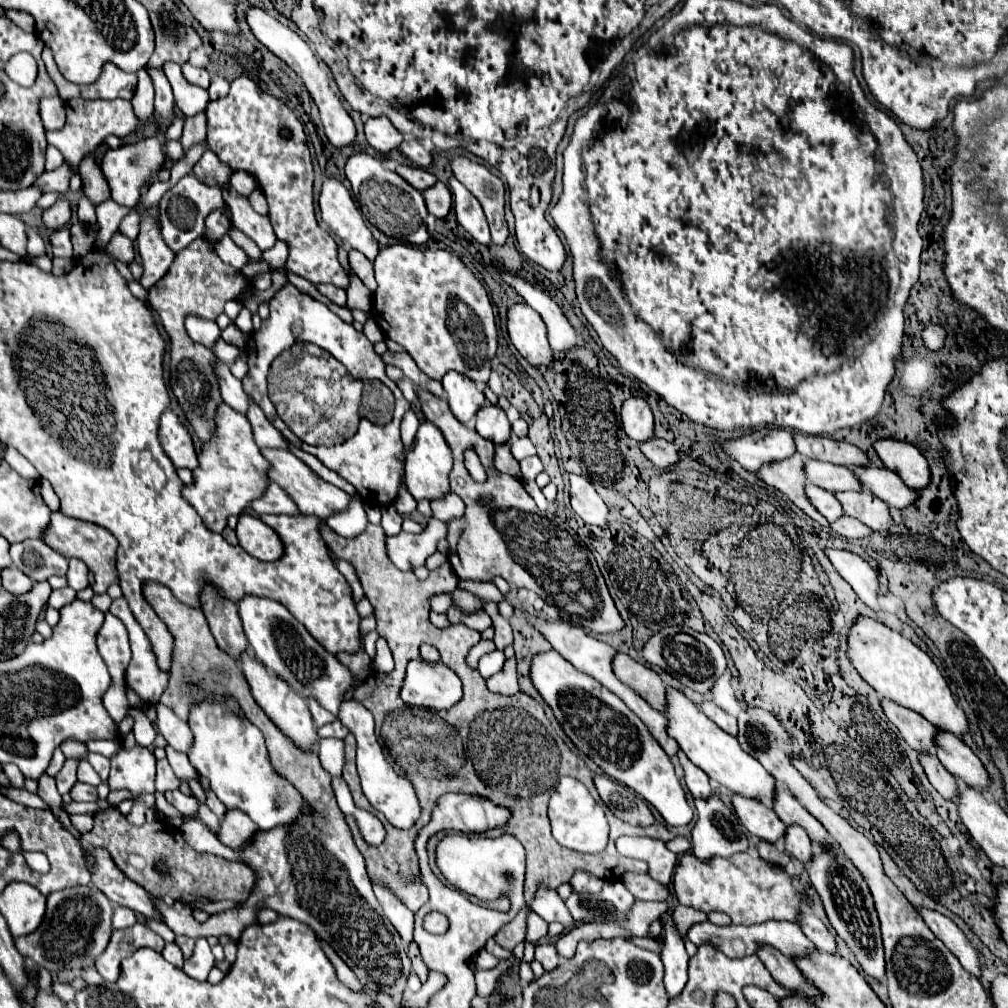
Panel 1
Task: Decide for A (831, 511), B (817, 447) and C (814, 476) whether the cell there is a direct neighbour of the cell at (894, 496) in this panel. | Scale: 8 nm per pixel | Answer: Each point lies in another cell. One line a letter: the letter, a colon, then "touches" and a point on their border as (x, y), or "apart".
A: apart
B: touches (859, 465)
C: touches (857, 478)

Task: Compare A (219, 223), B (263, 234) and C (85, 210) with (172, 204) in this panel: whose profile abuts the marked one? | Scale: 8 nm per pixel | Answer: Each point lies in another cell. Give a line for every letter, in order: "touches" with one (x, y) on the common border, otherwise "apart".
A: touches (208, 215)
B: touches (223, 199)
C: apart

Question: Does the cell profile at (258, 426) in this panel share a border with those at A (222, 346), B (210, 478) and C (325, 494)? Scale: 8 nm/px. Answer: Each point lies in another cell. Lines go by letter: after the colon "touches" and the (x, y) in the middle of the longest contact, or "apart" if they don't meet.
A: apart
B: touches (252, 431)
C: touches (274, 448)

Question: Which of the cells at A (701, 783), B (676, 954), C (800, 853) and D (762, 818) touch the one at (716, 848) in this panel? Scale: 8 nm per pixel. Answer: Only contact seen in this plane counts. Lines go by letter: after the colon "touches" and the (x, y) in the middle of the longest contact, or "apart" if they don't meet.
A: touches (704, 798)
B: apart
C: apart
D: touches (740, 821)

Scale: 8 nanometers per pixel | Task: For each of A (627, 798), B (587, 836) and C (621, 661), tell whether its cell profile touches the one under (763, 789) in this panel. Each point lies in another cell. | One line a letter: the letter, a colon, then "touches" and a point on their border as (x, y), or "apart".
A: apart
B: apart
C: touches (666, 700)

